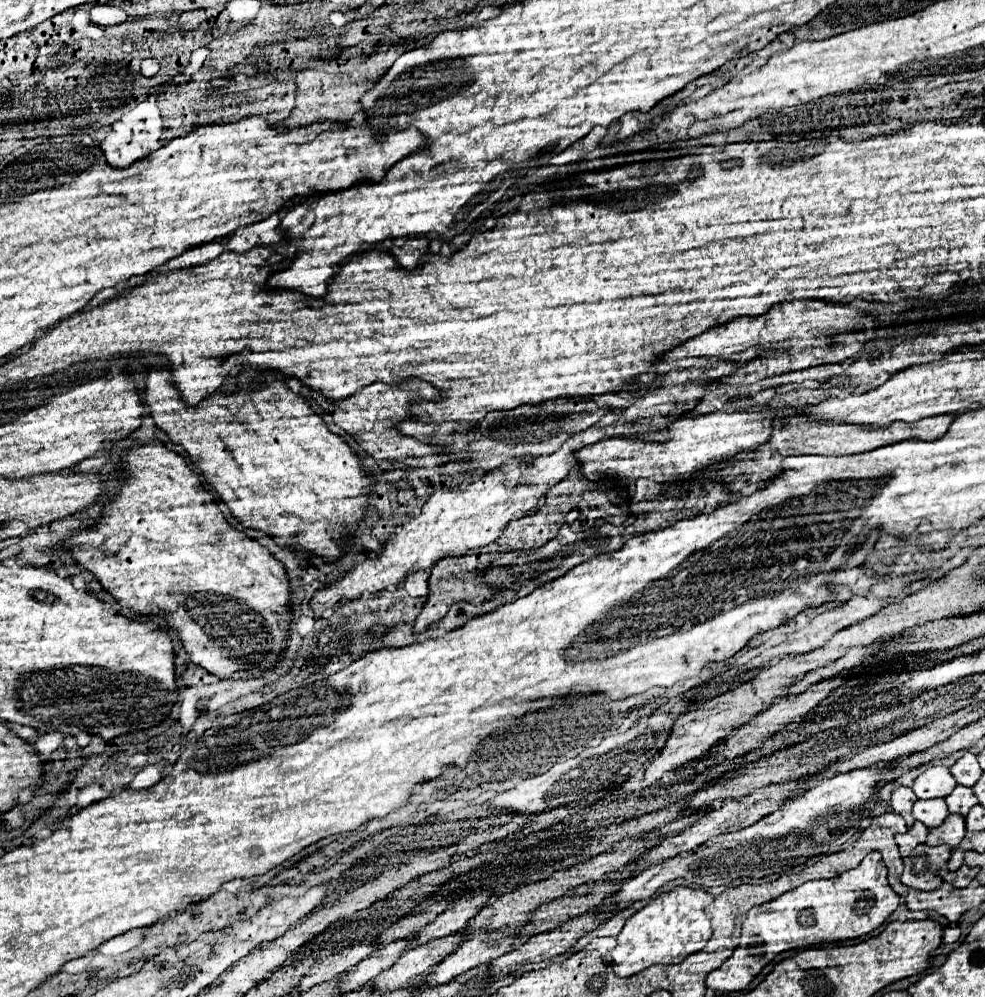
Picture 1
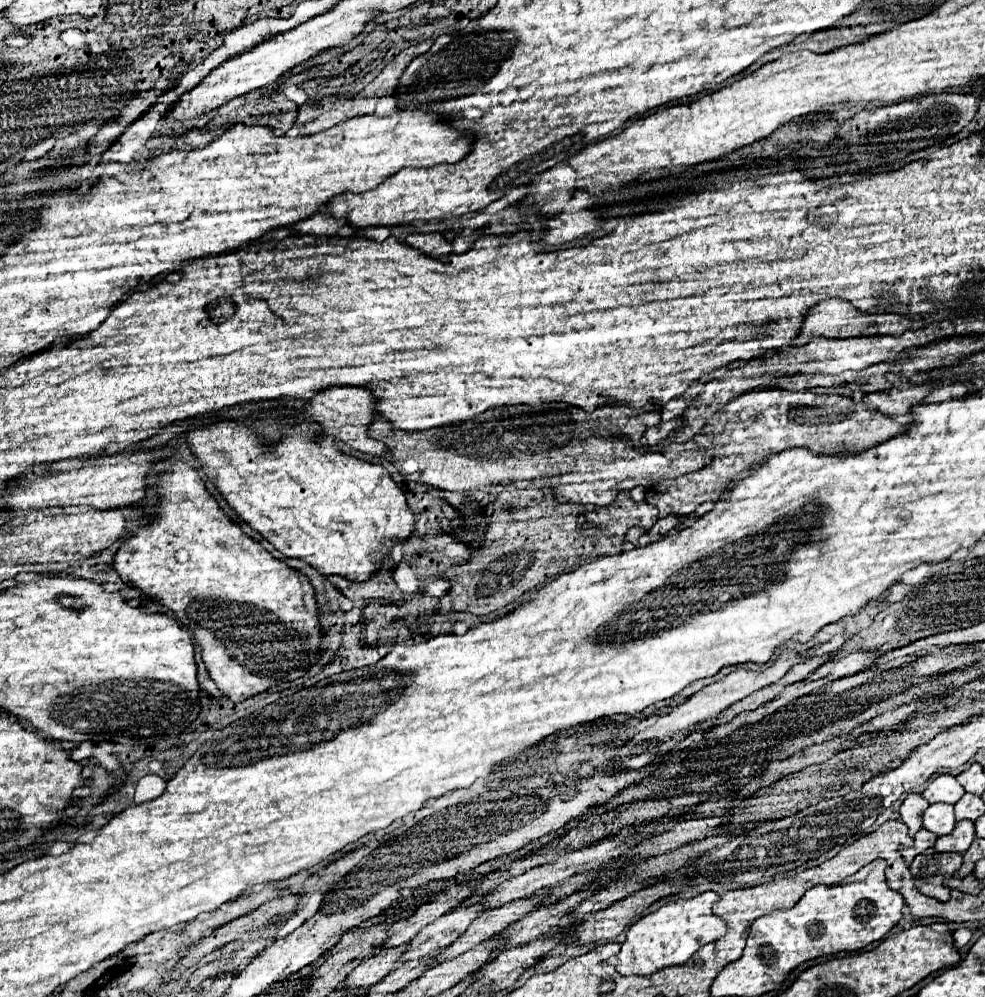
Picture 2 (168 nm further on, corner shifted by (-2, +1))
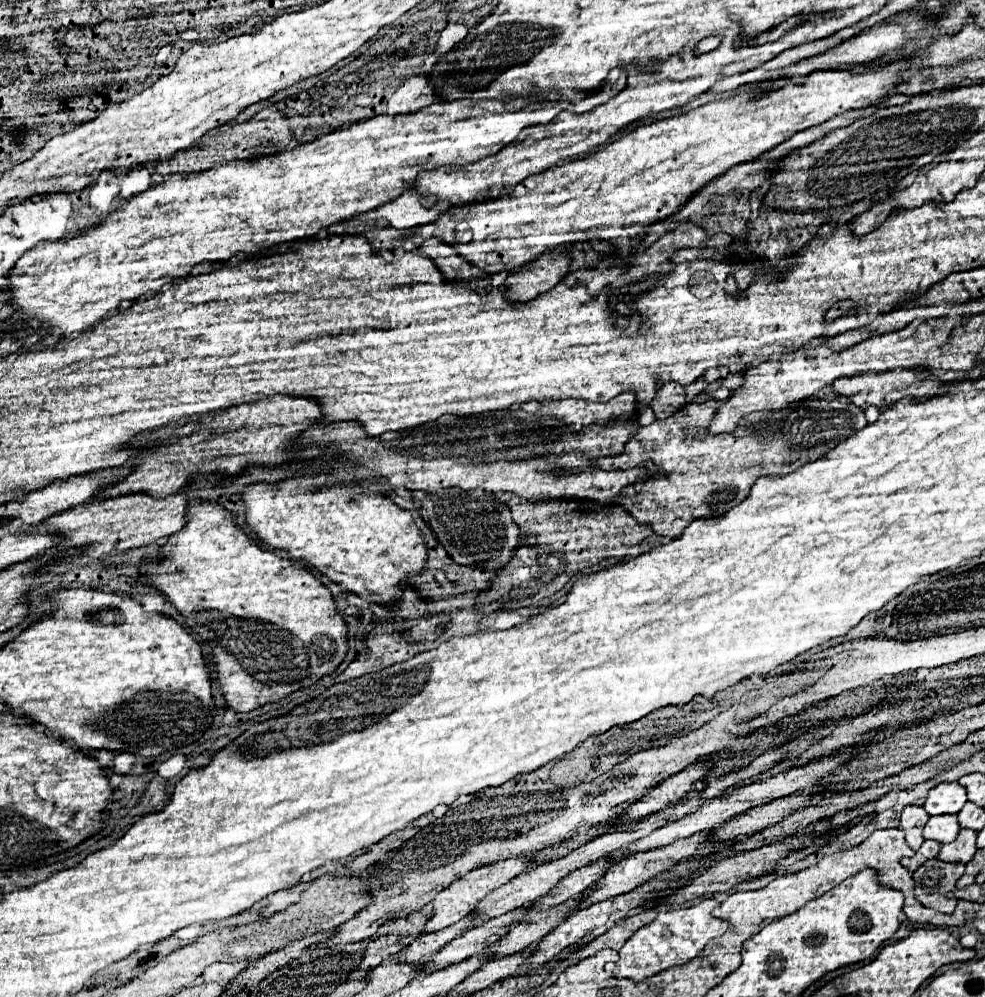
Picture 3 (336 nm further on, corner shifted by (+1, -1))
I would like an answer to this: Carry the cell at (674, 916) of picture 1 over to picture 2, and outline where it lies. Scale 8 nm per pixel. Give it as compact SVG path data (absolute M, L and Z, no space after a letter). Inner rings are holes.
M703 892L689 900L667 902L651 914L645 914L627 930L627 938L621 944L621 952L617 954L617 972L623 976L651 976L653 972L685 964L701 946L719 940L727 932L727 924L711 912L713 902L719 900L715 892Z

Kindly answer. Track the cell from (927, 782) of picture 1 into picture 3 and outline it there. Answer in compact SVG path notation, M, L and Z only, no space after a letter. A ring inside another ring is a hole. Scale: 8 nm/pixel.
M938 784L936 788L930 790L928 800L924 804L924 810L930 816L940 816L940 814L958 814L958 810L966 804L966 790L958 784Z

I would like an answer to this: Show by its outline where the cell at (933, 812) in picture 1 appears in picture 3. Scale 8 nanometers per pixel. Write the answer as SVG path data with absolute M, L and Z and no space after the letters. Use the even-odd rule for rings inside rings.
M932 816L924 826L924 838L936 840L940 844L954 842L960 832L960 824L956 816Z

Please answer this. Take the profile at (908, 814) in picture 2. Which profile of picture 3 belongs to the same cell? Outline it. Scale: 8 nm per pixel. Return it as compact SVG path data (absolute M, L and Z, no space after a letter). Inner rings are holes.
M906 806L902 810L902 816L900 816L900 828L904 830L906 834L906 842L908 846L916 852L922 842L924 842L924 836L922 836L922 828L926 826L928 822L928 812L922 808L922 806Z

